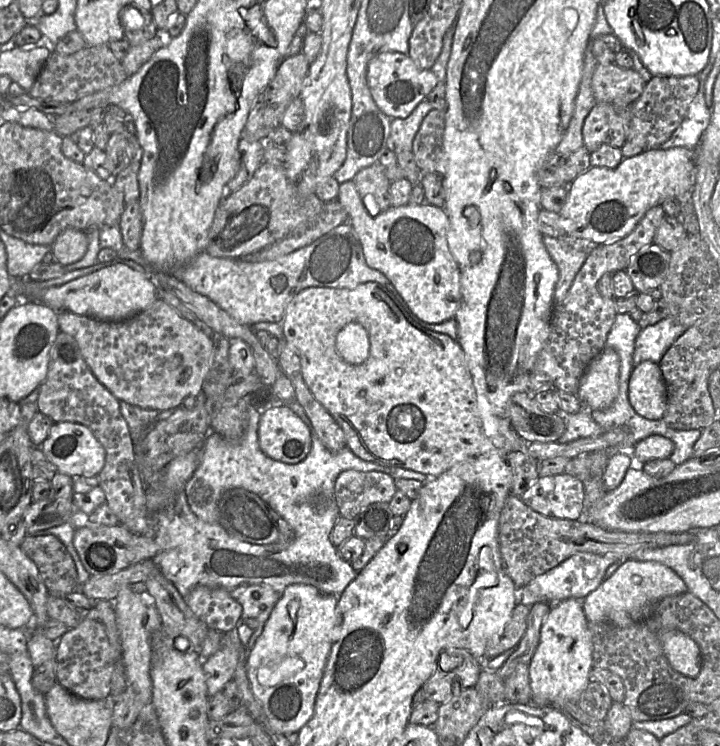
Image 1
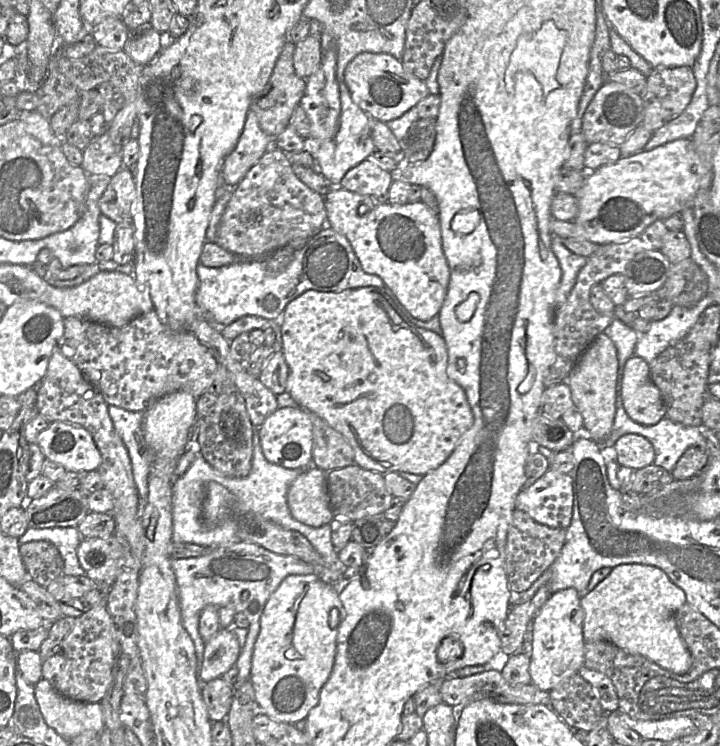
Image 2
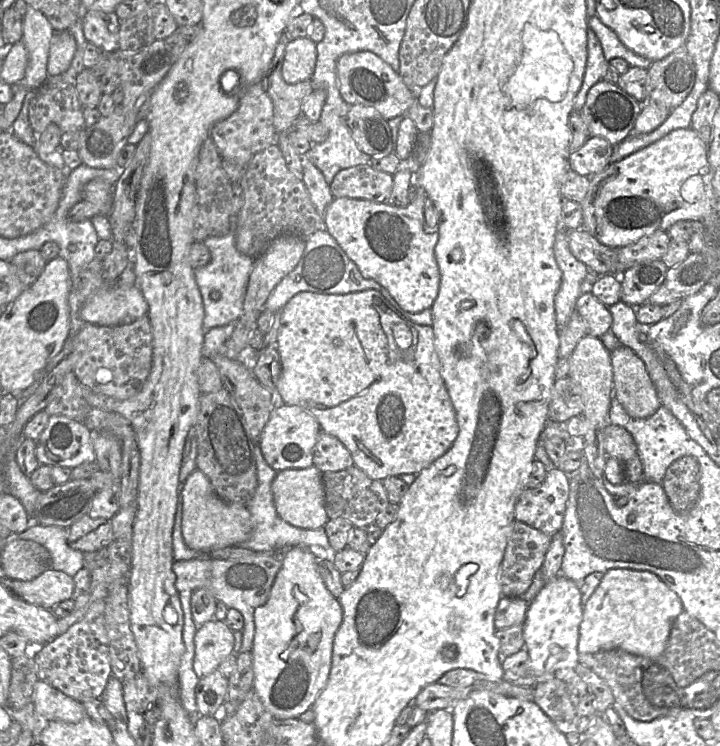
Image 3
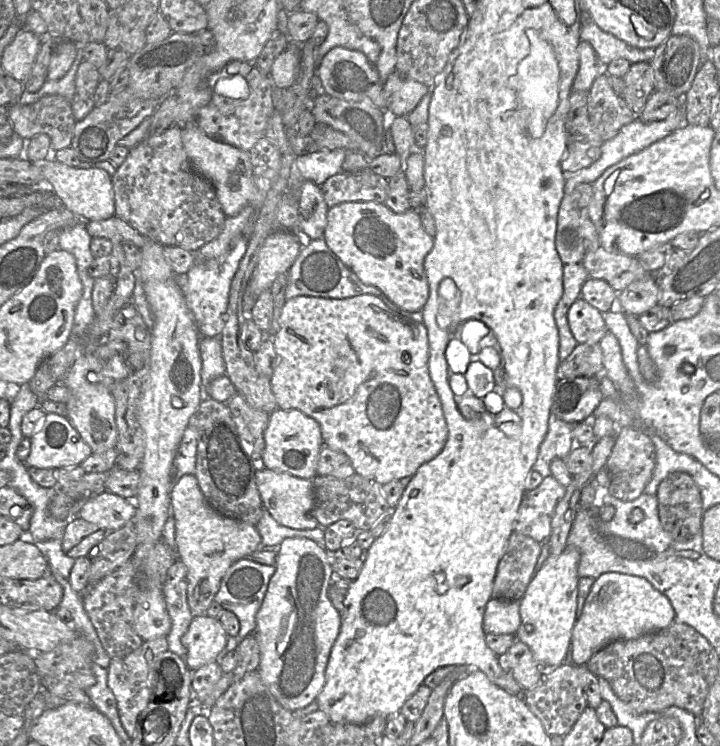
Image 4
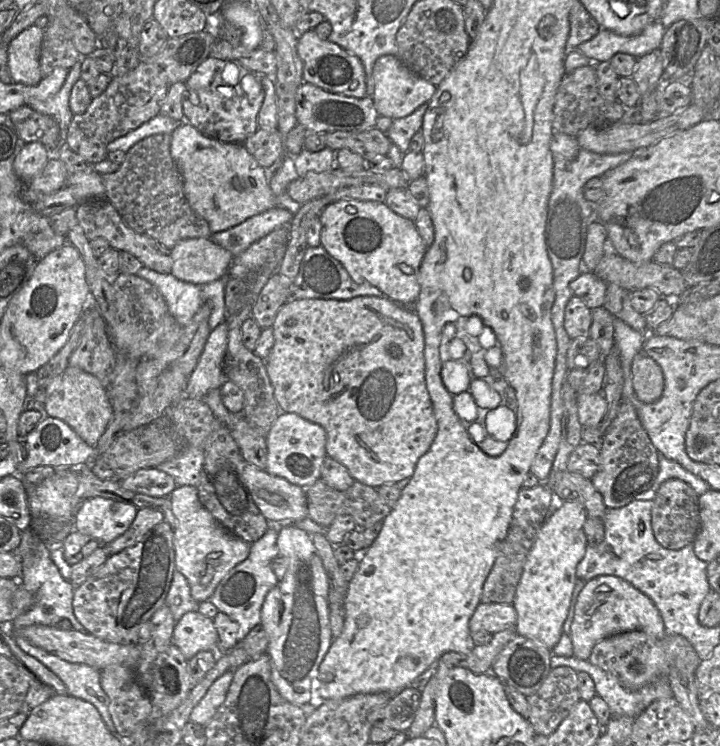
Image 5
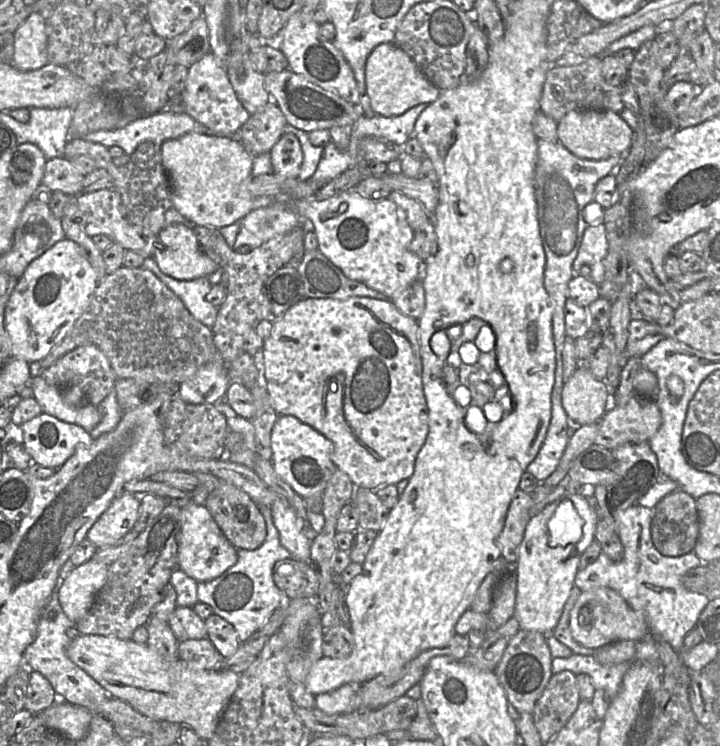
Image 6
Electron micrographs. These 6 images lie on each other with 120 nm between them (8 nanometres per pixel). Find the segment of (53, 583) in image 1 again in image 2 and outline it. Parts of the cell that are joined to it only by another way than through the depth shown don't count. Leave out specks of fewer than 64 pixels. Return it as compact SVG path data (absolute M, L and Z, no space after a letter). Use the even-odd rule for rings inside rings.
M34 540L20 544L20 554L31 579L45 588L64 574L61 554L49 541Z

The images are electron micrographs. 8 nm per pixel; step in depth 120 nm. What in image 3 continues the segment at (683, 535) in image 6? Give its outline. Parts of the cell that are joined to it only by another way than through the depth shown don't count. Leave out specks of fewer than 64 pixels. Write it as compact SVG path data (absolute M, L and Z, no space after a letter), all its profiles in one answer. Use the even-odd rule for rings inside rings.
M693 456L673 462L661 481L673 510L681 515L689 513L700 496L700 466Z

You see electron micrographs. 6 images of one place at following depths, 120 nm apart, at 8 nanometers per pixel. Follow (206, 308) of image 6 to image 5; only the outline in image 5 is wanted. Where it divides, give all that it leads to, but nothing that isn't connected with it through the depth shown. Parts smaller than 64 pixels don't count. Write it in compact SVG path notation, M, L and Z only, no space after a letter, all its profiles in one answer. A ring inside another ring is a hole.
M143 266L137 275L153 284L164 297L169 312L181 326L187 326L202 306L202 286L177 279Z

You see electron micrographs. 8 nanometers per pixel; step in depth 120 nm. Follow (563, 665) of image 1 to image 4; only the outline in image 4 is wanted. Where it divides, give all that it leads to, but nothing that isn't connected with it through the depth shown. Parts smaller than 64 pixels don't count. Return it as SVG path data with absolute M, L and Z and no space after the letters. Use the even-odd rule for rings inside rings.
M569 544L561 554L550 555L533 575L519 601L521 623L515 638L529 647L546 670L563 665L571 647L572 631L577 621L579 560L580 551Z

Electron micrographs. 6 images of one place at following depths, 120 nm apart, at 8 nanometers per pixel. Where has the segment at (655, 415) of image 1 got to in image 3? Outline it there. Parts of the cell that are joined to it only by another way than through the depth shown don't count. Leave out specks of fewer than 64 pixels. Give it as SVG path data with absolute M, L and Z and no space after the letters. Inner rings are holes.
M623 345L610 352L613 370L614 396L634 418L648 418L661 407L661 401L642 359L633 350Z

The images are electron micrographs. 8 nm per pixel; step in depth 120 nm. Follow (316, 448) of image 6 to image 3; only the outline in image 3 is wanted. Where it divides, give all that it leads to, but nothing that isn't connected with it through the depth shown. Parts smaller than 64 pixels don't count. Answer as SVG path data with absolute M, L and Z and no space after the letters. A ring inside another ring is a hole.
M277 405L262 431L259 440L261 452L269 466L277 472L309 468L313 465L313 450L321 431L317 420L303 408Z

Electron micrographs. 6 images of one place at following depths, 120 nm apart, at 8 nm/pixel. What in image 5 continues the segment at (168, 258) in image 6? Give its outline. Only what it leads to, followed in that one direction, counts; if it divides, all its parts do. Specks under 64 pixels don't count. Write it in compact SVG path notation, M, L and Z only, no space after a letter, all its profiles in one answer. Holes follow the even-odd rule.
M211 238L181 240L171 249L171 257L171 274L179 280L199 286L221 278L234 258Z

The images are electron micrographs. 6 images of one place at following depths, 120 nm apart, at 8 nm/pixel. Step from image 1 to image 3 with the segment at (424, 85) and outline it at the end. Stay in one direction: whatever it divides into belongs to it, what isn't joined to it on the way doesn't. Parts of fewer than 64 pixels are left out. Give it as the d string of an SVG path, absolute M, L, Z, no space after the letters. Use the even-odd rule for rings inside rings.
M360 51L342 55L337 61L336 71L337 86L346 103L373 107L386 120L402 115L417 102L419 90L409 87L399 72L372 52Z

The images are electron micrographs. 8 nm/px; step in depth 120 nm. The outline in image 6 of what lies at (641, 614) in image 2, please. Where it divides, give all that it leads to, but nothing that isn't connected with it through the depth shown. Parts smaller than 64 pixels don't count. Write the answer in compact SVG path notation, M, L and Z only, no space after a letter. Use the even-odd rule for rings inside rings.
M608 587L581 592L569 614L569 629L576 642L592 649L619 640L637 642L650 633L644 617L634 611L618 592Z

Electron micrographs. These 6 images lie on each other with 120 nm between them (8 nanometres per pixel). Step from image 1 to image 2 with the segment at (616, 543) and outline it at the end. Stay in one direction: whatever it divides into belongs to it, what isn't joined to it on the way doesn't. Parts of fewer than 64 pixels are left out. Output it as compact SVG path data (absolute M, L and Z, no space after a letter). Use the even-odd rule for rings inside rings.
M515 508L507 534L505 558L505 572L510 593L526 591L558 558L565 540L566 529L539 524L527 513Z

